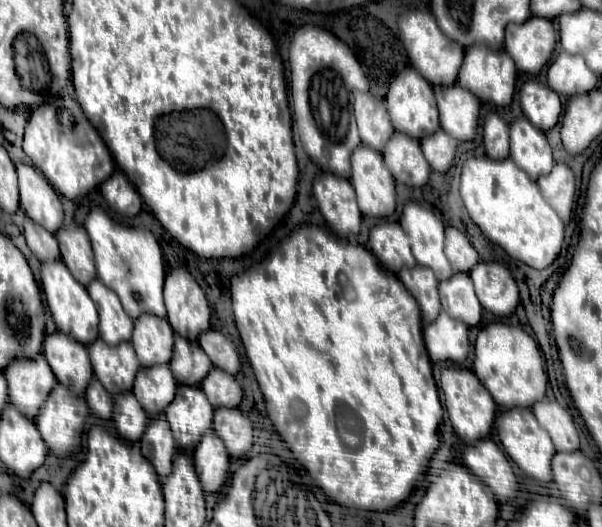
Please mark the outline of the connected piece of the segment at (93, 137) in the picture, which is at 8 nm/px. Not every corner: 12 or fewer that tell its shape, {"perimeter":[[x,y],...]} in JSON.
{"perimeter":[[71,93],[31,109],[23,151],[67,199],[115,169]]}

